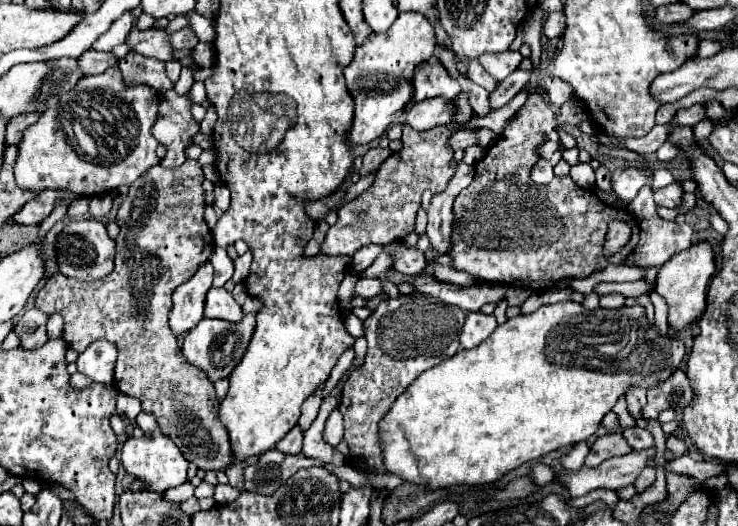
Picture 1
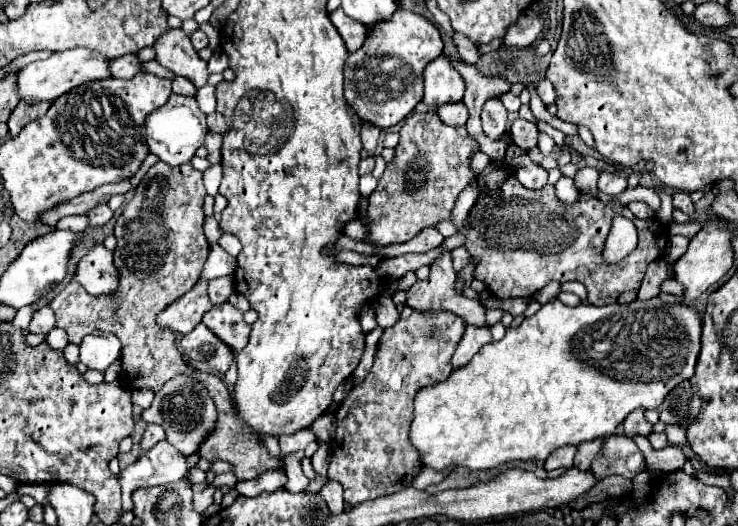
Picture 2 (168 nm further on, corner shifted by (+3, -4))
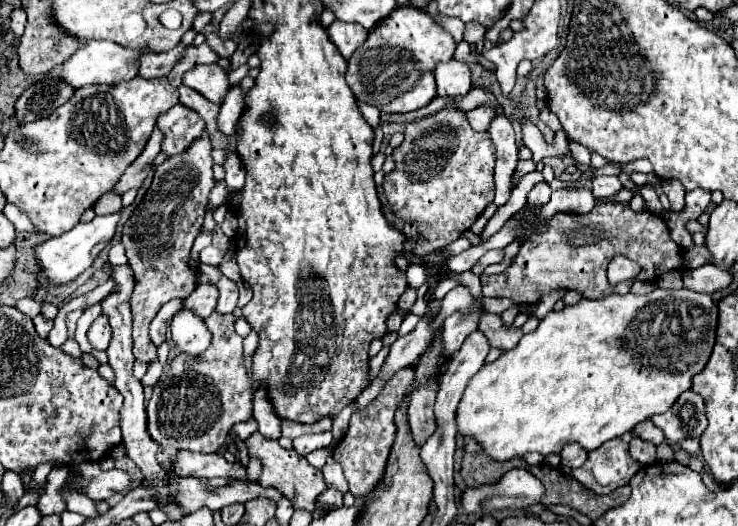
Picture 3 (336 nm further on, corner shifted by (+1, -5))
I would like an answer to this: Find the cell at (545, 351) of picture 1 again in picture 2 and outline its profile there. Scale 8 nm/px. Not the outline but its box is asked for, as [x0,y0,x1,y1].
[410,298,702,472]

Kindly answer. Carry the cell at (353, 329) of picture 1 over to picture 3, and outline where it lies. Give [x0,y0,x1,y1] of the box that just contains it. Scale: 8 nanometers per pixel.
[368,346,389,375]

